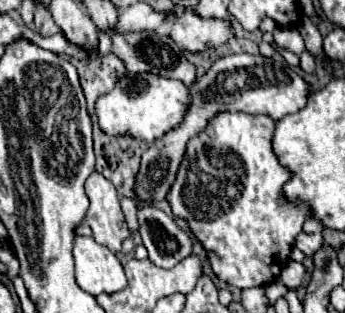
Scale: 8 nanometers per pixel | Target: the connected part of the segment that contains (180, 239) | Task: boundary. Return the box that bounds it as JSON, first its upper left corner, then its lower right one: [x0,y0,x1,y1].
[138,205,192,269]

